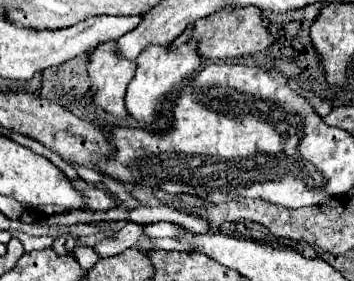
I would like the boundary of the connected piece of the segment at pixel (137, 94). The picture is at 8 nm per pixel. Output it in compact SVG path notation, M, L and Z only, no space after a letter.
M188 41L176 49L170 49L170 45L166 47L146 47L142 51L142 55L136 59L138 63L138 69L136 69L136 75L134 79L130 81L128 85L128 91L126 91L126 107L128 107L128 113L150 125L156 121L158 117L158 111L160 111L160 105L164 101L164 97L178 89L180 83L184 83L192 73L196 73L202 65L202 57L198 53L198 43L196 41Z

